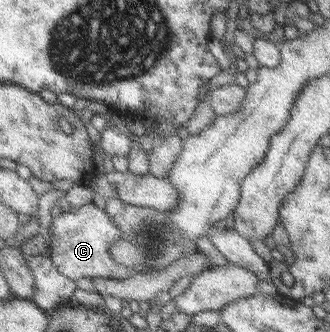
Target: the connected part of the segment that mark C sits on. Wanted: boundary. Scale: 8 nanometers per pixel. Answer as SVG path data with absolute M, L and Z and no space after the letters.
M101 204L85 205L76 213L61 213L53 220L51 236L47 237L49 244L49 257L60 273L72 281L89 278L125 280L133 273L113 258L111 245L119 241L121 228L110 217Z

